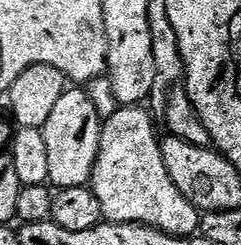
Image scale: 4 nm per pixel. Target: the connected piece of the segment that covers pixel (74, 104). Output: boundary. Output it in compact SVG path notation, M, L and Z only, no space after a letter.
M70 87L64 95L56 102L56 107L52 110L52 116L48 118L48 123L44 130L46 142L48 143L48 161L50 179L49 184L58 189L68 187L89 186L94 176L94 164L100 155L100 143L102 142L102 127L104 124L103 114L98 114L98 105L85 93L85 88Z

